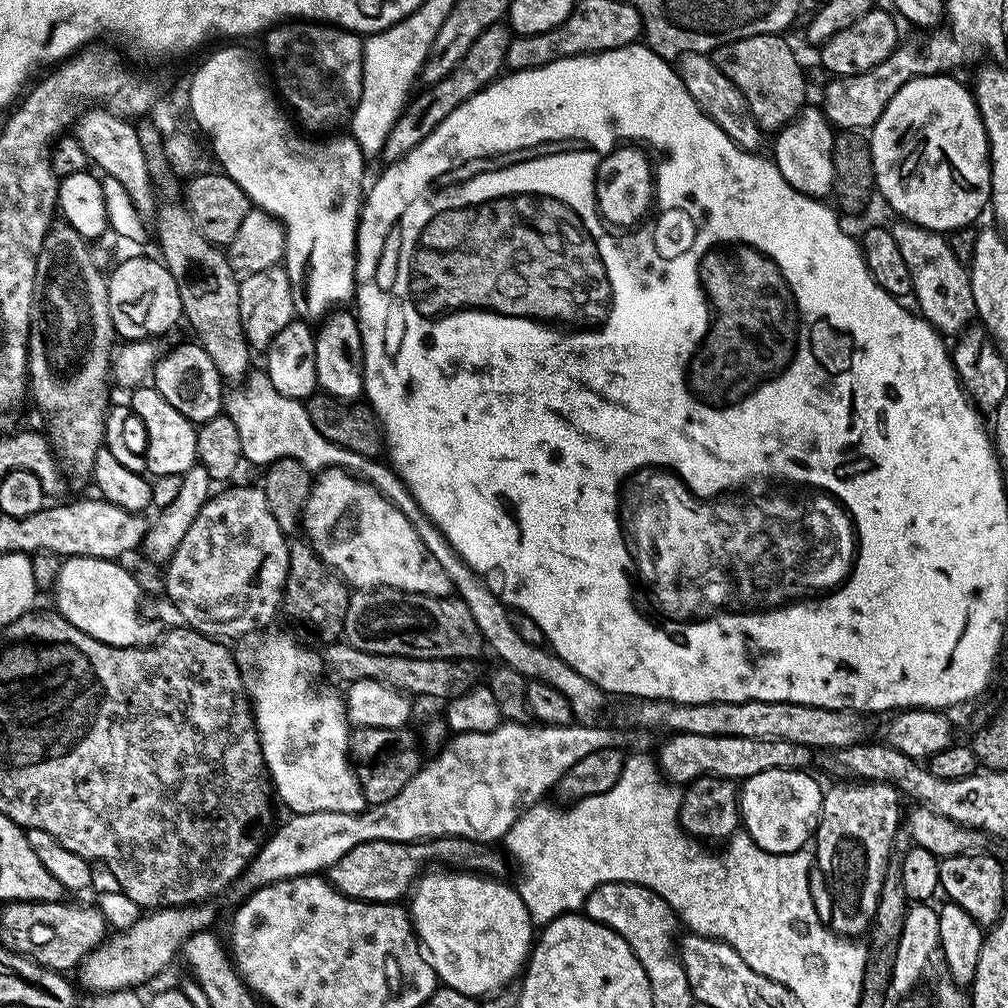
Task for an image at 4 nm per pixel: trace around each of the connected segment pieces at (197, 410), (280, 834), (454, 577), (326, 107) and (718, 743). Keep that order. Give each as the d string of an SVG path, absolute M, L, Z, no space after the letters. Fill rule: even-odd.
M195 342L180 344L173 352L168 352L159 357L154 369L154 387L157 392L174 406L193 425L204 424L210 418L221 415L222 392L220 396L220 384L222 377L220 371L210 362L210 354L202 350ZM156 380L156 381L155 381Z
M380 804L365 807L363 812L302 812L287 817L289 820L277 827L260 845L252 863L236 881L234 891L240 898L247 898L257 888L265 888L276 880L290 876L310 876L323 873L334 866L342 854L350 854L362 842L384 840L380 828Z
M249 371L243 383L236 387L240 386L241 388L234 389L229 396L227 393L226 415L234 422L234 426L238 426L238 442L242 442L240 454L247 463L249 460L252 464L267 466L273 464L275 460L289 456L302 462L302 466L306 466L309 474L319 474L329 468L343 468L344 471L351 472L361 480L368 481L395 508L402 510L406 518L410 518L414 530L418 530L418 538L422 538L429 557L435 560L438 566L442 566L444 573L452 580L455 595L466 606L466 610L470 610L474 622L478 622L478 630L490 652L492 648L493 657L500 661L504 656L520 656L520 642L523 638L512 628L509 609L502 603L499 595L493 589L491 592L484 585L487 583L457 555L450 542L440 532L440 527L433 520L428 519L428 515L420 509L415 498L409 494L408 488L387 463L371 456L351 452L322 438L314 422L310 422L307 407L301 401L286 394L278 394L278 390L274 390L274 382L270 382L267 371Z
M281 22L267 29L264 38L264 48L272 59L270 72L274 77L275 87L286 104L288 99L287 107L294 116L296 111L295 119L300 119L312 134L324 134L329 130L339 129L336 127L351 117L362 94L364 40L355 32L347 32L345 28L337 28L327 22Z
M689 732L672 734L669 737L669 740L660 748L658 768L669 781L677 780L680 786L695 780L698 774L725 776L728 780L743 782L749 780L754 774L762 774L762 770L775 768L800 770L805 767L804 763L810 756L809 749L785 740L763 740L741 736L702 736Z

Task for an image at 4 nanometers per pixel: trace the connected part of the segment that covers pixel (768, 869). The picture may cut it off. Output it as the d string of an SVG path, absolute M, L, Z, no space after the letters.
M632 754L625 759L624 768L620 772L620 781L610 790L606 790L597 796L585 796L577 803L580 804L577 808L568 808L565 812L560 808L551 808L548 802L541 802L529 806L519 816L514 822L514 826L508 831L506 843L512 847L517 862L524 867L524 872L528 875L521 884L518 884L518 891L526 910L530 914L533 925L543 926L551 920L557 920L560 916L566 916L583 909L584 904L588 901L589 894L603 884L613 884L614 882L641 884L658 893L671 906L677 917L683 923L684 920L688 923L687 931L689 933L697 936L708 936L711 940L719 940L722 944L728 944L738 954L738 958L742 958L742 962L746 962L746 966L750 966L750 970L758 970L758 974L786 986L791 992L795 990L796 984L800 984L800 980L804 980L804 976L808 976L808 980L812 980L812 976L816 976L816 972L820 972L820 964L824 964L824 1004L828 1004L828 988L832 988L832 992L836 992L836 996L840 996L840 992L848 992L848 988L852 988L852 992L861 995L864 989L864 974L868 971L870 963L869 949L867 947L863 948L860 942L849 942L847 939L838 938L825 921L824 924L820 921L820 916L816 913L816 904L812 901L812 888L808 885L808 875L812 872L812 860L814 864L814 852L812 856L811 847L805 846L799 848L796 852L787 852L779 856L773 852L762 850L752 840L751 836L736 834L723 845L725 848L721 856L716 852L707 852L703 848L705 845L699 839L693 838L681 827L678 819L677 801L675 799L673 801L667 800L668 792L664 789L663 783L665 784L665 781L658 775L657 765L651 755Z

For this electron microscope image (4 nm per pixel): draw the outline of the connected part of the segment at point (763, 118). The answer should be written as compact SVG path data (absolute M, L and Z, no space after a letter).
M767 32L761 36L751 36L735 40L729 44L723 44L714 53L714 59L718 70L730 78L730 82L737 88L744 98L747 111L752 111L752 116L764 128L779 130L791 120L795 120L805 107L804 101L804 72L800 69L800 64L796 61L796 56L792 53L790 45L784 41L785 37L780 34Z

